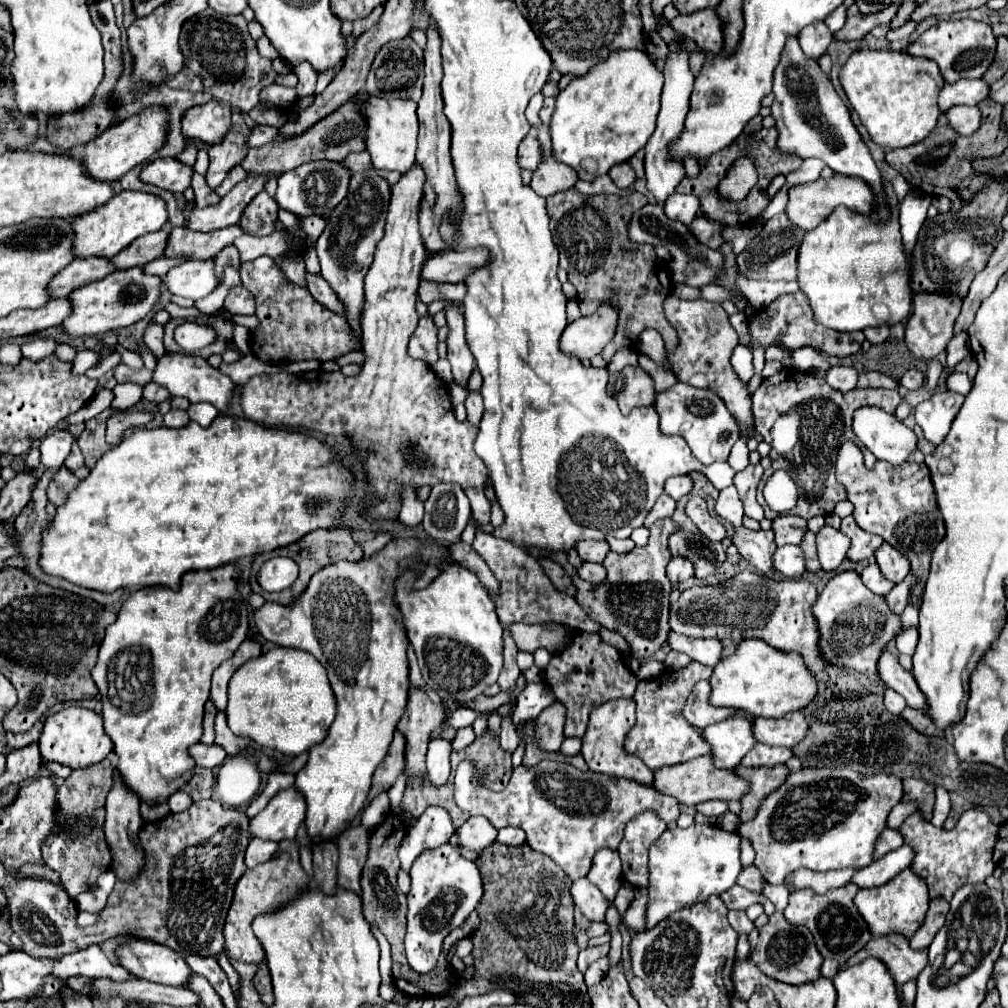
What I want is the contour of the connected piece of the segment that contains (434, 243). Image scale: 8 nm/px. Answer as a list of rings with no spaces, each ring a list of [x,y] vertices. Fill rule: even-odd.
[[[434,21],[428,25],[428,43],[424,47],[424,87],[422,87],[422,99],[418,101],[418,121],[420,121],[420,133],[418,133],[418,153],[416,161],[424,167],[426,171],[426,185],[424,185],[424,199],[422,199],[422,209],[420,209],[420,233],[422,239],[428,247],[428,253],[438,253],[446,249],[438,225],[440,217],[448,211],[458,213],[460,211],[460,197],[456,189],[456,177],[454,177],[454,167],[450,159],[450,121],[444,115],[444,99],[440,91],[440,81],[442,81],[442,57],[440,57],[440,35],[438,27]]]

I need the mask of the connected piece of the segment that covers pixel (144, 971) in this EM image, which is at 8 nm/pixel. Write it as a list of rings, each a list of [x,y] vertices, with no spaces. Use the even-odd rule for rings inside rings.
[[[128,941],[122,951],[118,949],[118,959],[138,979],[162,985],[186,985],[192,979],[192,969],[184,957],[152,941]]]

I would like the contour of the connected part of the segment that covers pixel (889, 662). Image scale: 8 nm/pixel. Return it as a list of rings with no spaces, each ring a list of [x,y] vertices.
[[[884,651],[882,657],[878,659],[878,675],[882,677],[882,681],[890,689],[900,693],[910,707],[926,711],[926,695],[922,695],[922,691],[920,691],[918,683],[914,681],[912,673],[902,669],[898,659],[894,655],[890,655],[888,651]]]

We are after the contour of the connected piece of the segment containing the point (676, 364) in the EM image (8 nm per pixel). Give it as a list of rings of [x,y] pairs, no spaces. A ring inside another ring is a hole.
[[[674,295],[666,297],[664,305],[666,319],[678,331],[678,349],[668,353],[670,365],[678,381],[694,385],[698,389],[714,391],[736,417],[740,427],[740,437],[750,437],[754,429],[754,413],[752,413],[752,395],[748,391],[748,383],[744,383],[732,369],[730,357],[734,347],[738,345],[738,335],[732,329],[726,311],[718,303],[710,303],[704,299],[684,301]]]

